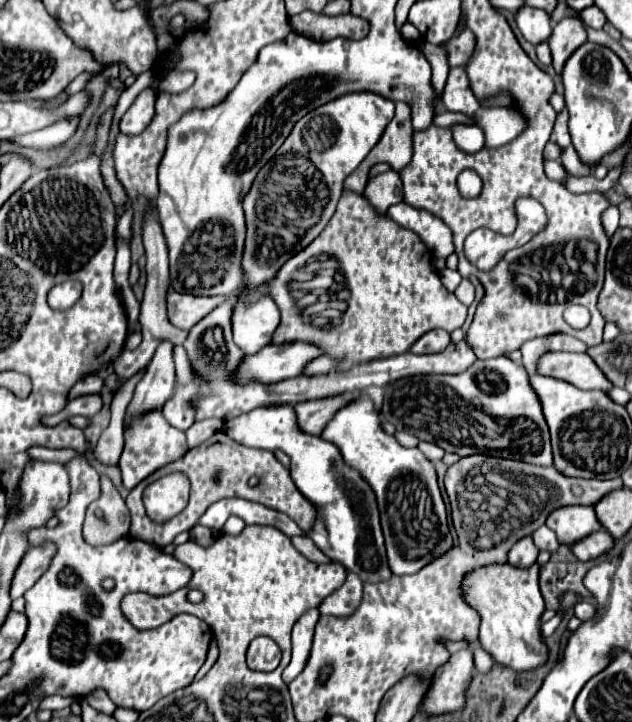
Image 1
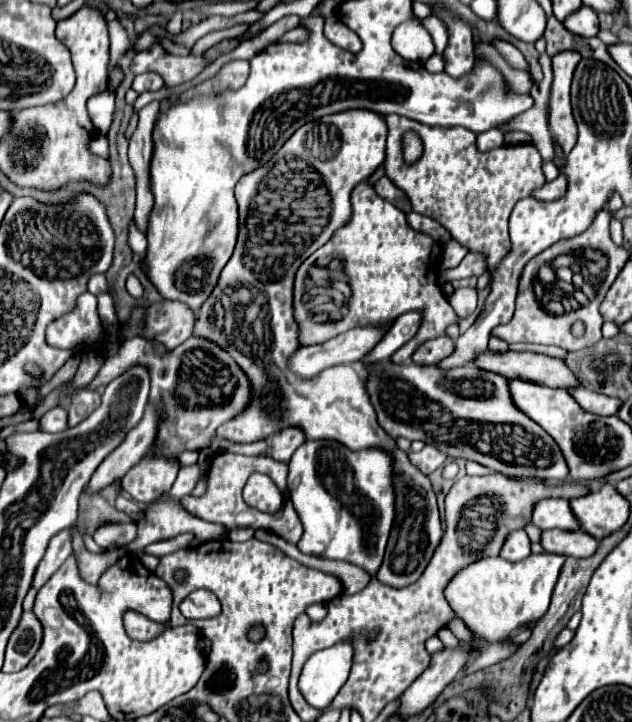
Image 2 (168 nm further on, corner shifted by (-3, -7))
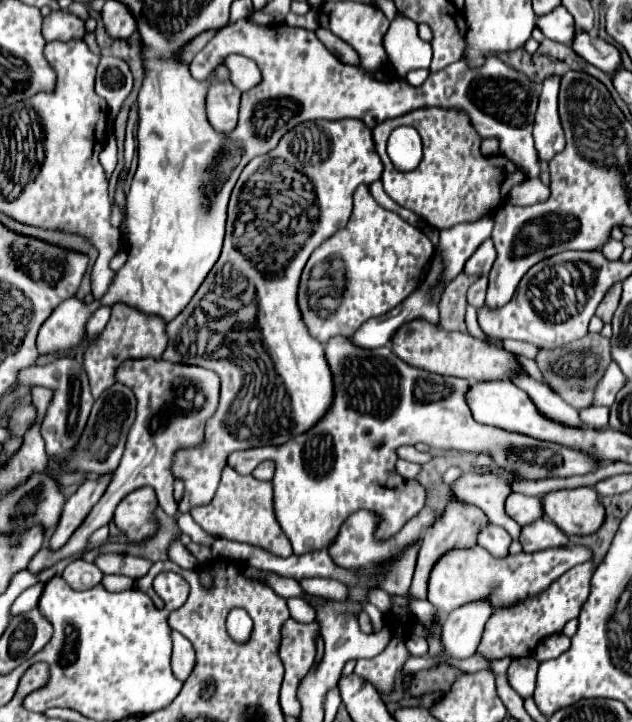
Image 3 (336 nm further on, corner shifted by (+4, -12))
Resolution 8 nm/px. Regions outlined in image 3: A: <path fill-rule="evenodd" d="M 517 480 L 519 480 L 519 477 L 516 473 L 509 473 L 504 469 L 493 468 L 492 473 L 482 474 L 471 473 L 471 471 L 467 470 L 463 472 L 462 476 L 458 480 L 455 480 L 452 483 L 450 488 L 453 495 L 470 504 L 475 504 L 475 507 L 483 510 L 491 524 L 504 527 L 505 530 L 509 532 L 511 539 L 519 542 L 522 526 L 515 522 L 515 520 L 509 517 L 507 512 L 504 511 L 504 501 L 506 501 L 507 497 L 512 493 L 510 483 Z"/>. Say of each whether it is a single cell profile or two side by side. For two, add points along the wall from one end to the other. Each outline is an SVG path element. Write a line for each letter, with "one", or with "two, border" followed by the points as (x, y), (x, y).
A: one

